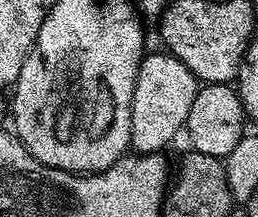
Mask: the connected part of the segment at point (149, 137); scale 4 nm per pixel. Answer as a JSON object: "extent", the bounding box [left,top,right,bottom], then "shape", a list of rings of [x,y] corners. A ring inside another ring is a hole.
{"extent":[130,53,199,154],"shape":[[[147,53],[138,66],[130,113],[131,147],[141,154],[159,153],[185,127],[188,111],[195,100],[199,82],[183,62],[168,53]]]}

